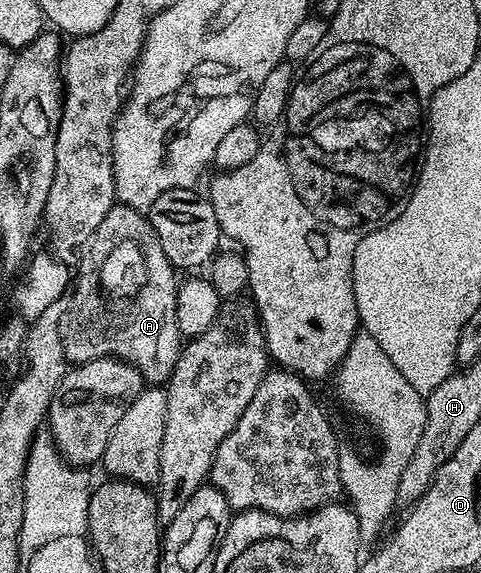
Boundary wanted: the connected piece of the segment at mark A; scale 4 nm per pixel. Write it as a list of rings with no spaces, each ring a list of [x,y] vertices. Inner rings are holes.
[[[114,205],[106,213],[106,221],[98,225],[87,244],[88,260],[74,279],[71,292],[76,312],[68,332],[63,332],[64,356],[69,364],[89,363],[95,359],[122,359],[137,367],[152,385],[164,385],[180,360],[182,336],[176,320],[177,268],[166,257],[158,233],[143,211]],[[140,275],[141,287],[121,307],[108,303],[112,287],[132,287]]]

